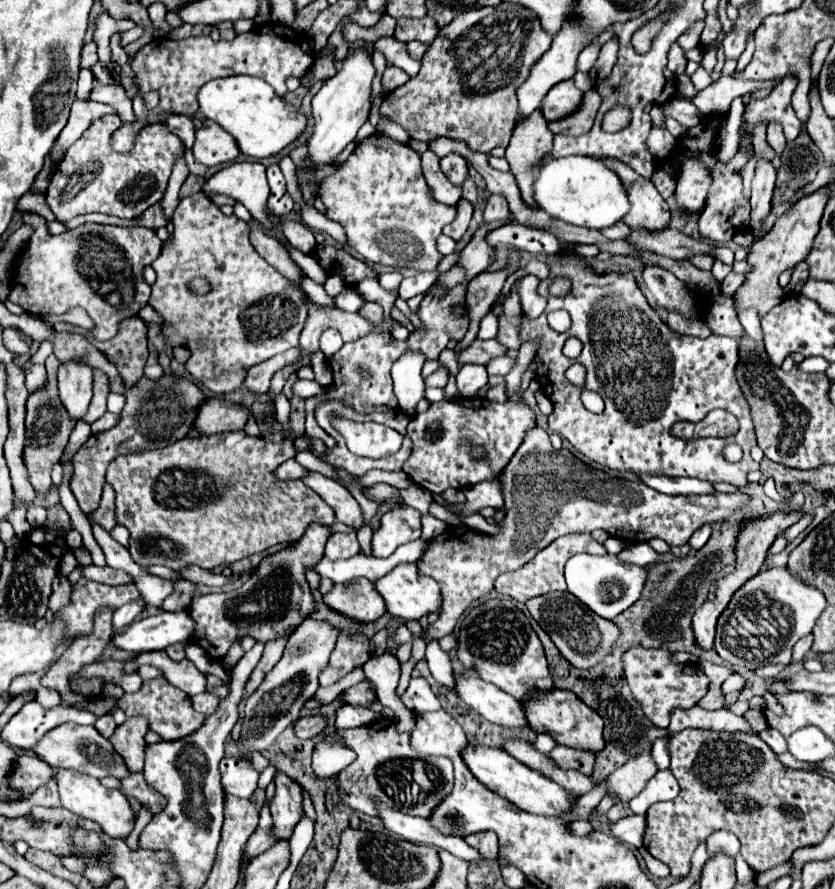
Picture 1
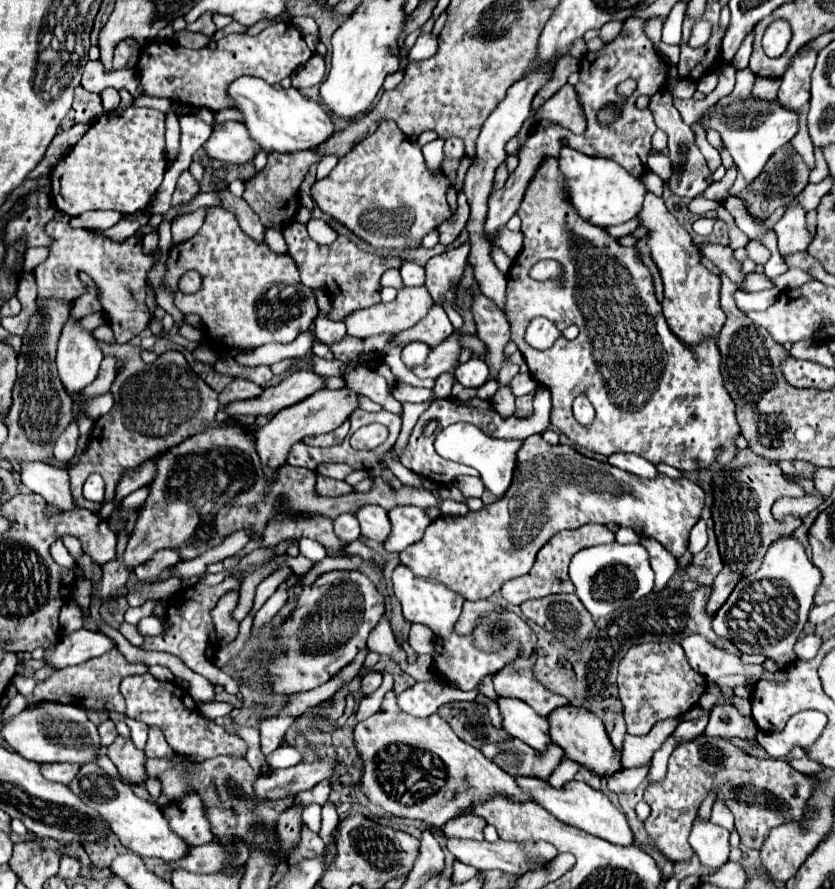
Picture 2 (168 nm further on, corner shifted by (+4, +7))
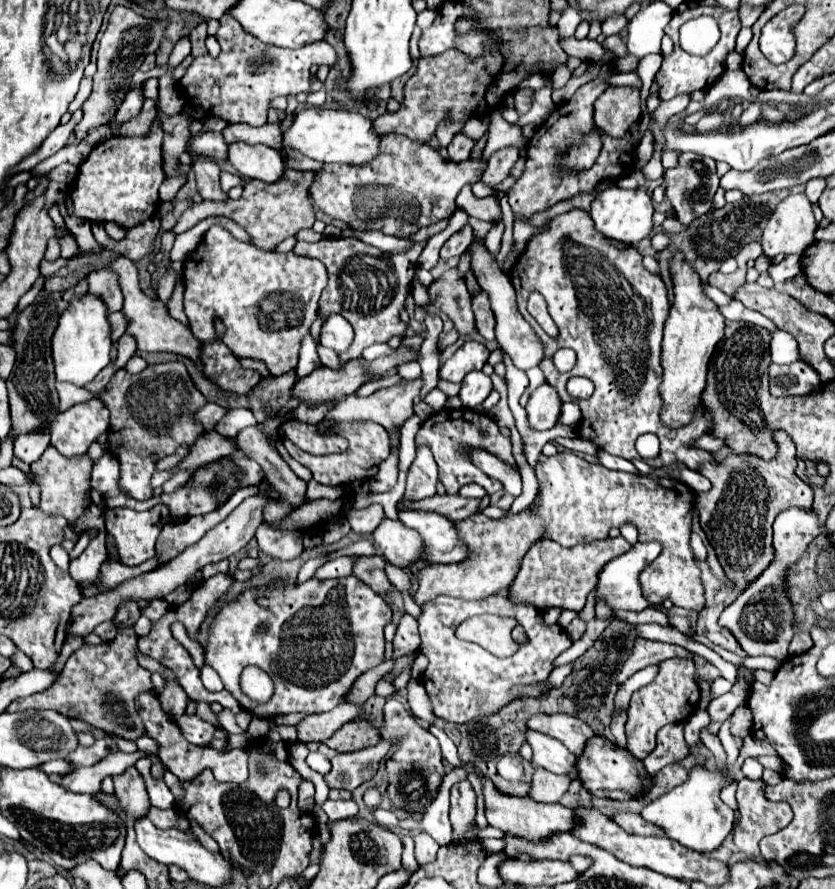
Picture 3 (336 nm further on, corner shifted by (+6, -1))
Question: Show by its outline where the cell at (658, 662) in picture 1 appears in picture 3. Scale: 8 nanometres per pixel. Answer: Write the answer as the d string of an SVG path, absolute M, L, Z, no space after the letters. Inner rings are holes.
M672 657L660 663L658 677L648 685L638 689L628 707L628 721L626 721L626 735L628 735L628 751L636 759L644 759L656 747L656 733L668 723L682 723L688 719L700 701L700 689L694 681L694 663L686 657Z

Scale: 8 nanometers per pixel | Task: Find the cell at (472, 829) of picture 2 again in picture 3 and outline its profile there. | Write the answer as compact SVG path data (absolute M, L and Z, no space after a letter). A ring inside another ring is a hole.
M462 779L452 787L450 795L450 821L454 827L452 843L468 843L476 839L476 835L470 831L474 815L476 815L476 795L472 785L466 779Z

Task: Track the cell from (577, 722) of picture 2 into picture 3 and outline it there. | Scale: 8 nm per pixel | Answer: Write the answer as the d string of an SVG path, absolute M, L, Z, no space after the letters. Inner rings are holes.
M592 737L586 745L584 755L576 763L582 785L596 797L616 799L616 801L628 801L634 797L640 797L644 789L650 785L650 775L644 771L642 763L630 755L628 749L622 749L618 745L610 745L604 737Z

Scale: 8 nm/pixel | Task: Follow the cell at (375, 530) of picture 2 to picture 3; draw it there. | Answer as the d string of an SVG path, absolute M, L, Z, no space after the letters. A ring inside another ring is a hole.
M384 519L372 533L372 541L378 547L380 555L398 569L406 569L418 561L424 561L422 539L418 533L414 533L414 529L406 529L406 525L400 521Z

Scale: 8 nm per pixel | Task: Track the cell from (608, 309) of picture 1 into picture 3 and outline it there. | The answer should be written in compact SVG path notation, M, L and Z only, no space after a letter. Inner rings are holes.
M572 209L556 215L550 221L550 229L528 243L524 255L512 265L510 281L516 289L518 311L544 343L546 359L540 363L540 369L546 381L556 387L562 401L574 401L582 409L580 437L594 441L602 451L632 461L640 457L636 439L644 433L656 433L660 439L660 455L648 459L648 465L654 469L680 461L696 471L702 463L712 461L708 451L688 447L690 441L710 433L710 415L706 409L700 409L688 427L676 431L664 427L660 421L660 345L670 301L664 281L644 269L638 249L618 251L594 229L594 221L586 211ZM532 291L538 291L546 299L548 313L560 329L558 339L548 337L526 311L526 301ZM562 347L576 351L576 365L568 373L560 373L552 363L552 355ZM574 375L586 377L596 385L590 399L574 399L568 395L566 381Z

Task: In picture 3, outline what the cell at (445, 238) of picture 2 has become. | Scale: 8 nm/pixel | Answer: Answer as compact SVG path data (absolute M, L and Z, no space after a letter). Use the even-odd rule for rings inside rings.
M466 225L462 231L454 233L454 235L444 243L444 247L442 247L442 251L440 251L440 257L442 257L442 259L450 259L450 257L456 257L456 255L462 255L462 253L470 247L472 241L474 241L472 227Z

